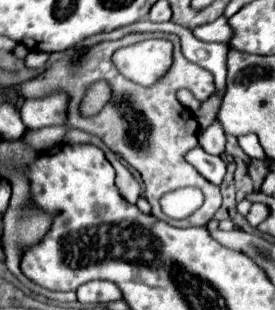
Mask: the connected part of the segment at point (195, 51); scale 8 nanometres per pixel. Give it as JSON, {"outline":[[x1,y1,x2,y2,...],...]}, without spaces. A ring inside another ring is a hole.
{"outline":[[149,20,139,21,109,33,93,35,72,48,92,47,102,41,120,39,132,32,155,31,172,32,172,34,176,34,176,36,180,38,180,42,182,42,182,54,184,54,190,62,198,64,198,66,202,66,202,68,206,68,206,70,210,70,210,72,214,74,216,92,226,88,226,54,228,54,228,48,230,48,230,46,224,44,224,42,214,42,214,44,200,42,200,40,196,40,196,38,192,36,192,32,190,32,188,28,184,28,182,24,176,24,176,22,152,23]]}

